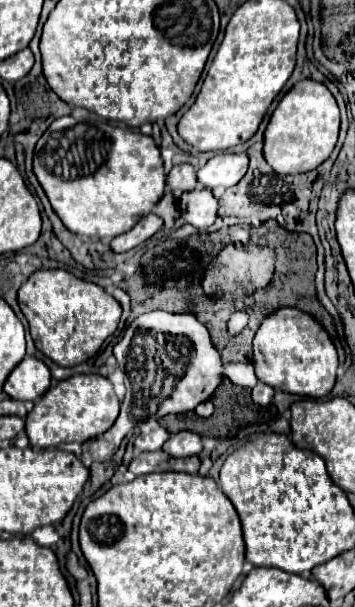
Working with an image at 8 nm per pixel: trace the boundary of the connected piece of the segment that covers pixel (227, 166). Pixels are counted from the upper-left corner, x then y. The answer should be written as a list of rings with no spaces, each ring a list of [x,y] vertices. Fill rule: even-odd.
[[[216,154],[198,170],[195,188],[208,188],[210,192],[216,186],[230,188],[242,180],[248,170],[248,162],[246,154]]]

